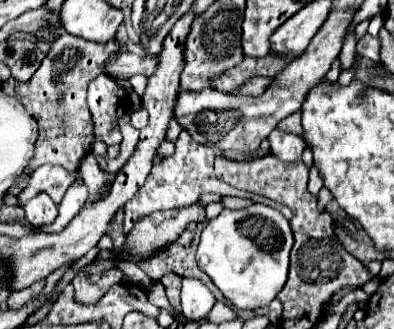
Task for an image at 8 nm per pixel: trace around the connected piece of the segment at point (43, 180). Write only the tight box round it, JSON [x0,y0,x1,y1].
[16,164,78,206]

